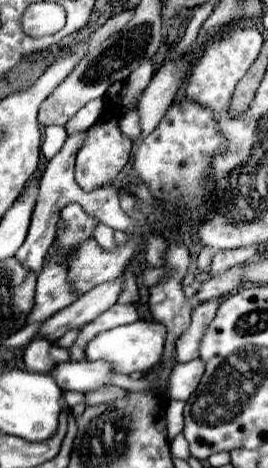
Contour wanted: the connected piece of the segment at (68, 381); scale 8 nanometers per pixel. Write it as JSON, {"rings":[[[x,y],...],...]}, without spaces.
{"rings":[[[68,360],[64,364],[56,364],[56,368],[52,368],[50,374],[62,390],[76,390],[76,392],[84,394],[88,390],[106,386],[114,372],[102,360],[98,360],[98,362]]]}

